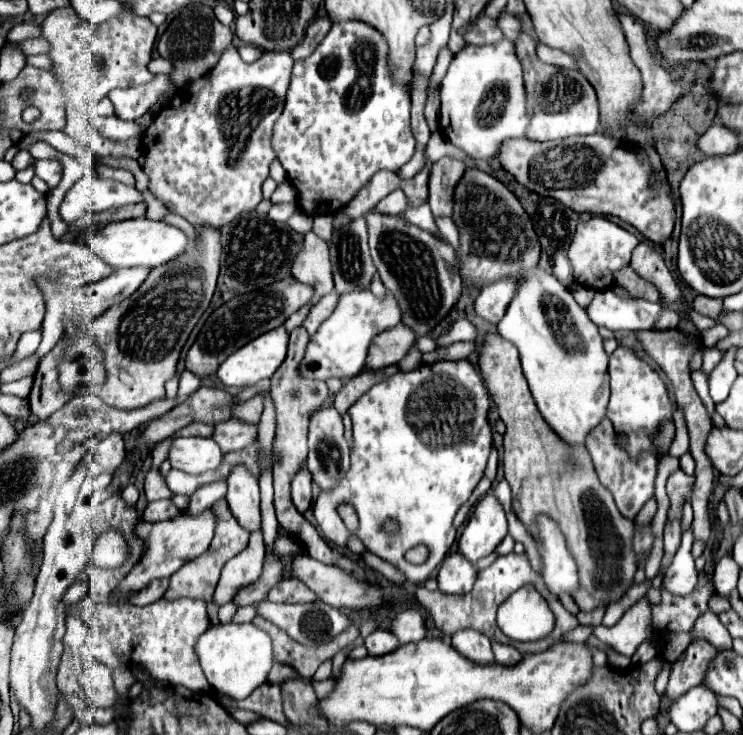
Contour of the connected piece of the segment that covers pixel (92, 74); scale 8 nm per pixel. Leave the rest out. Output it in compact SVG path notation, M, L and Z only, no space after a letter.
M122 4L120 16L100 26L80 20L71 6L56 9L42 22L42 38L52 44L48 54L56 64L56 76L64 82L64 88L72 92L68 106L86 110L114 88L130 88L152 80L146 66L154 48L156 26L148 18L136 16L130 4Z

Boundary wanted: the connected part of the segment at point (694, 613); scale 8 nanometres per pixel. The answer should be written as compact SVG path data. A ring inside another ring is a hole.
M706 584L688 596L672 596L668 592L662 592L662 602L658 606L652 606L654 628L668 628L672 632L692 630L696 618L708 610L708 600L712 594L712 584Z

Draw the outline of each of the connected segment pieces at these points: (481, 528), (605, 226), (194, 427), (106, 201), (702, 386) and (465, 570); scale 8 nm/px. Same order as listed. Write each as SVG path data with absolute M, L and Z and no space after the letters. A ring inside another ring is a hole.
M488 492L476 506L468 524L462 530L458 540L460 552L476 564L480 558L494 552L494 548L502 542L508 532L506 514L502 504L496 500L492 492Z
M592 216L586 222L580 222L576 226L572 244L568 246L568 258L574 270L574 280L586 288L592 290L608 290L614 286L614 272L630 264L630 254L636 248L638 238L618 224L602 218Z
M196 422L196 424L188 424L180 432L176 432L176 436L206 436L208 438L208 436L212 436L212 432L214 432L214 426Z
M84 176L66 192L66 198L60 206L60 216L70 224L92 212L102 212L114 206L136 202L142 202L142 194L134 186L98 176Z
M698 370L698 372L694 372L694 374L692 374L692 382L694 382L694 388L696 388L696 392L698 392L700 400L704 402L708 416L712 418L712 414L715 412L715 403L709 395L708 376L706 376L706 374L702 374L702 372Z
M452 552L444 558L438 572L440 592L466 594L472 590L474 582L476 582L476 568L460 552Z

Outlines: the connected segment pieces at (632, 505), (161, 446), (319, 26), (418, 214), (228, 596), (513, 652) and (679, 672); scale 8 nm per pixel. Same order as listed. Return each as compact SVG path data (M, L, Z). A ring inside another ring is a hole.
M604 420L588 434L586 450L592 456L592 462L594 462L594 468L598 472L598 478L600 478L602 486L606 486L612 492L620 514L630 518L630 520L634 520L638 510L654 496L654 480L656 480L658 458L652 456L652 454L644 454L644 456L640 456L640 460L632 462L630 456L618 444L614 448L614 442L616 442L616 438L614 438L612 422Z
M168 438L168 440L164 440L164 442L158 442L158 444L154 446L154 450L152 450L152 466L154 466L154 468L158 468L158 466L166 460L170 440L172 440L172 438Z
M326 16L326 18L316 18L310 26L308 26L308 32L306 32L306 38L302 44L298 44L294 50L292 50L292 58L294 60L300 60L300 58L306 58L308 54L312 54L316 50L316 46L324 40L324 36L328 34L332 26L332 20Z
M428 202L420 204L418 208L412 208L410 222L412 222L412 224L416 224L416 226L420 226L420 228L428 228L430 232L436 232L436 236L440 236L438 228L436 228L436 224L434 224L434 216L432 216L432 212L430 212Z
M256 532L256 536L250 536L248 548L224 564L220 582L214 592L216 604L222 606L230 602L238 590L256 582L262 572L262 560L264 560L262 534Z
M491 641L492 648L494 648L494 656L496 656L496 662L500 664L500 666L514 666L514 664L518 664L520 660L522 660L522 654L516 650L516 648L512 648L512 646L504 646L504 644L496 644L496 641Z
M706 640L692 642L688 646L688 650L676 662L672 662L666 696L670 700L676 700L690 688L702 684L708 660L714 654L716 654L716 648L710 642L706 642Z

